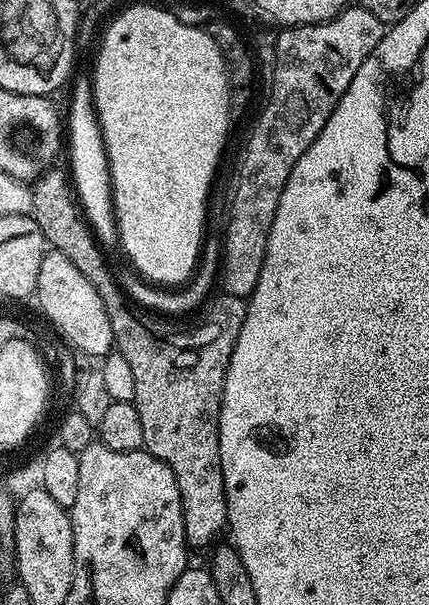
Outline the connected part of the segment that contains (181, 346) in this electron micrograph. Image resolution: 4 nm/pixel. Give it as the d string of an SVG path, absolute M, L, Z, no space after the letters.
M58 169L47 170L33 183L32 217L36 224L40 224L47 247L59 250L68 260L72 260L72 264L76 264L76 268L88 276L100 300L106 305L114 333L114 346L117 353L128 360L132 376L136 379L133 403L136 412L140 412L140 424L144 427L143 447L152 456L168 464L176 476L187 543L191 547L213 547L214 537L221 530L223 533L228 526L218 425L224 380L232 348L246 319L247 299L215 293L193 315L194 323L179 330L165 330L162 326L149 326L141 322L134 315L135 307L128 301L123 287L114 283L114 274L86 223L87 215L67 171L65 174Z

